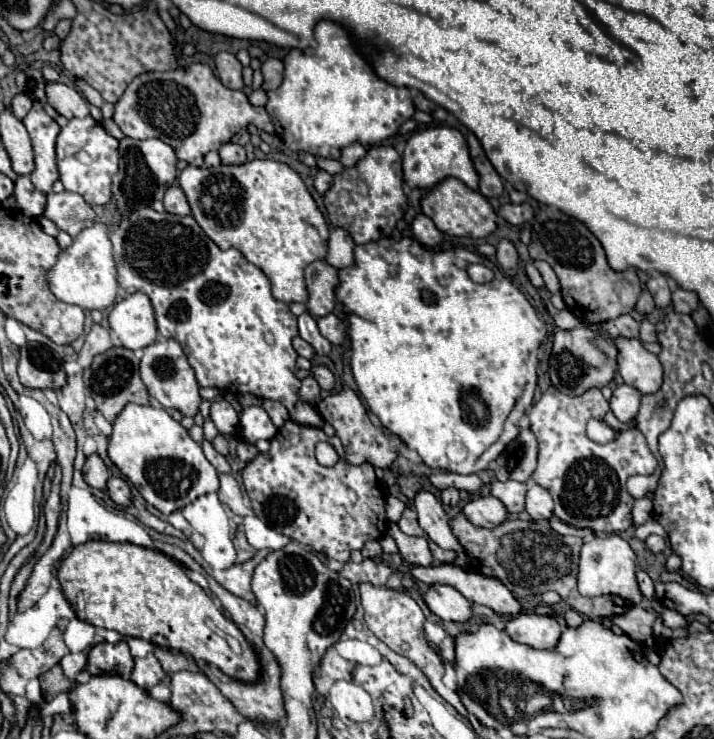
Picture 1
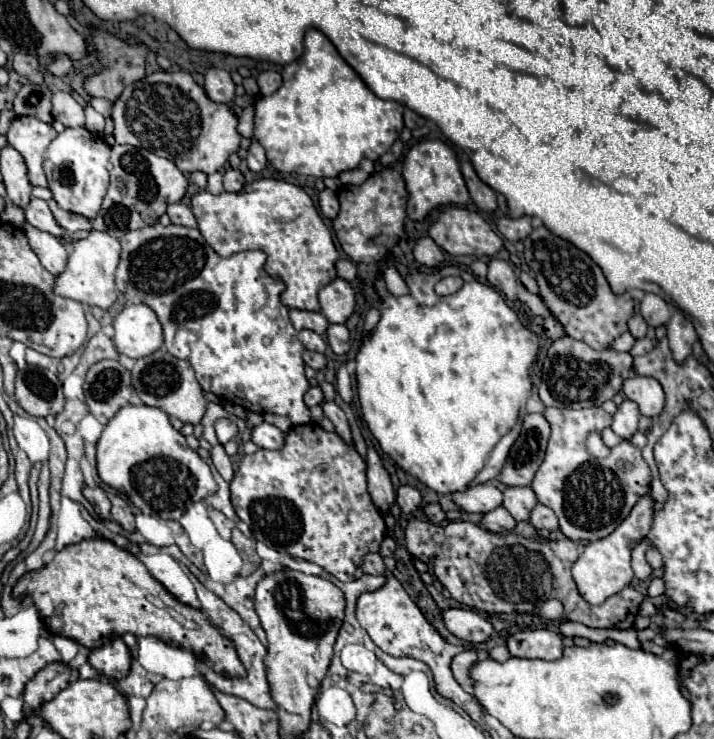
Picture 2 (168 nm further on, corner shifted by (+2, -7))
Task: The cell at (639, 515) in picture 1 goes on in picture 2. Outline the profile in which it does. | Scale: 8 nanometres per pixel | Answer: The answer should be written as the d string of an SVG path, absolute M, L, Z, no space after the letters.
M645 494L631 510L631 514L605 538L597 540L597 542L589 542L583 550L583 554L579 556L579 560L573 566L573 580L579 588L579 594L591 602L591 604L603 604L609 596L617 594L621 588L625 588L629 584L629 580L633 580L633 570L631 570L631 552L633 552L633 544L639 544L653 522L653 498L649 494Z

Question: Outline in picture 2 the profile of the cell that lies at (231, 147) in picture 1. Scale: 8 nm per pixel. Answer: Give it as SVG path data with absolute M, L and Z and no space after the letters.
M229 168L223 174L223 186L225 186L227 192L241 192L243 186L245 186L245 178L243 178L243 174L239 170L231 170Z

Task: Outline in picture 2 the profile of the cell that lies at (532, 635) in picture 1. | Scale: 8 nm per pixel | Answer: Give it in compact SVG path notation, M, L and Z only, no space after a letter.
M523 630L507 640L509 652L515 658L539 658L539 660L559 660L563 656L561 634L553 630Z

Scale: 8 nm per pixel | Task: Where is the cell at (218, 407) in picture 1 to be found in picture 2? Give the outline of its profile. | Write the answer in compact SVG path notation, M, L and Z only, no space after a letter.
M221 418L215 422L215 434L217 434L219 444L227 444L229 440L233 440L237 436L237 424L233 420Z

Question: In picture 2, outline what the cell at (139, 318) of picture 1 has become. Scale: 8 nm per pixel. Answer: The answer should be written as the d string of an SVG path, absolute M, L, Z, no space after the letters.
M127 304L115 318L113 344L119 354L145 358L161 348L163 328L147 304Z

